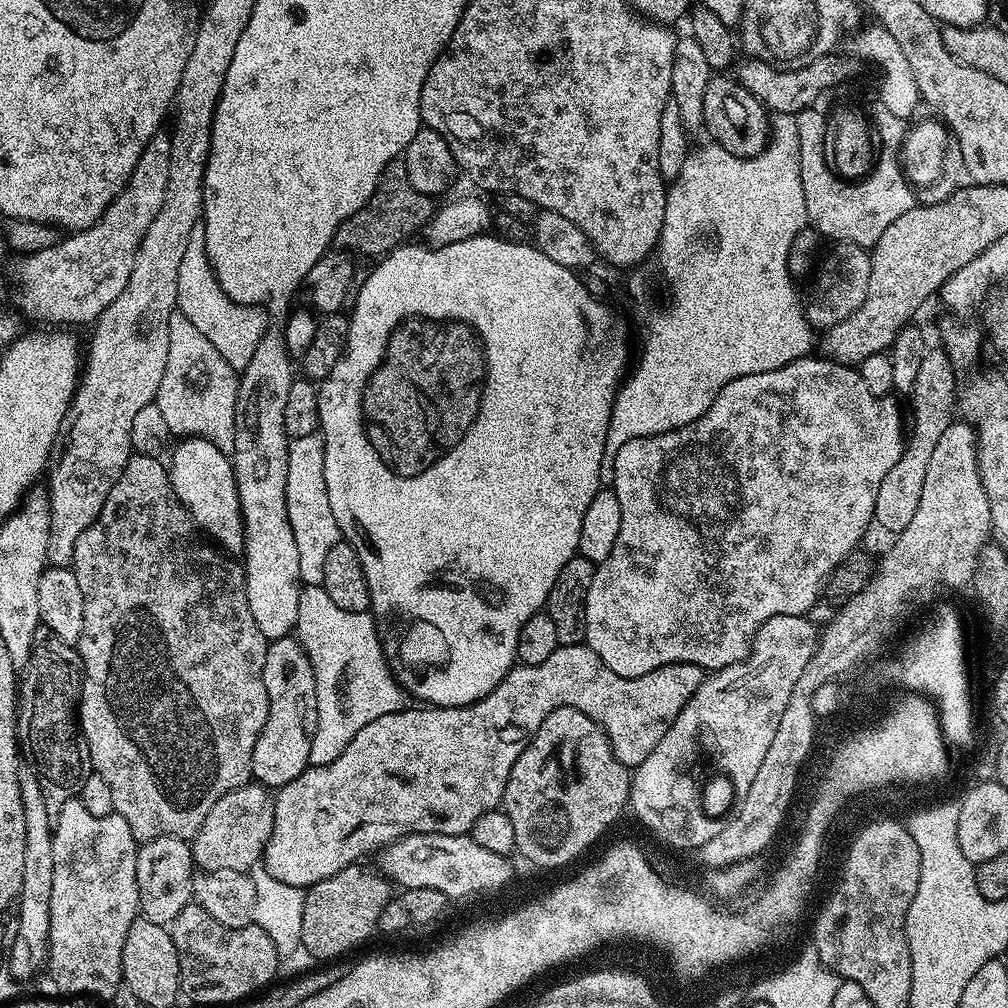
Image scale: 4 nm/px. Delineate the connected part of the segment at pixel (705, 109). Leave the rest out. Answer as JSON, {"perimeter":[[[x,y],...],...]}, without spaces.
{"perimeter":[[[713,74],[710,82],[706,82],[706,94],[702,94],[702,125],[703,131],[708,131],[711,139],[735,156],[756,156],[768,145],[770,139],[770,112],[761,104],[758,98],[749,96],[731,75]]]}

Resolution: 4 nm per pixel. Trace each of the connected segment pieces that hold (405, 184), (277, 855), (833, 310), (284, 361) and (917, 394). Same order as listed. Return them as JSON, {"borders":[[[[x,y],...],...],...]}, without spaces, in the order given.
{"borders":[[[[397,158],[388,165],[384,175],[380,178],[380,184],[376,188],[375,194],[368,200],[366,206],[362,206],[362,210],[358,210],[358,214],[351,216],[346,222],[342,222],[342,226],[338,226],[336,231],[335,243],[341,249],[347,250],[349,253],[360,256],[376,256],[375,258],[383,258],[394,249],[399,248],[409,238],[421,231],[431,219],[434,213],[433,197],[426,194],[418,194],[418,190],[414,190],[414,186],[410,186],[410,178],[406,174],[406,166],[403,159]]],[[[587,643],[562,644],[554,650],[554,654],[550,654],[550,658],[546,658],[546,662],[513,666],[504,675],[502,682],[498,682],[498,686],[494,686],[494,690],[490,690],[490,694],[486,694],[486,698],[473,704],[467,704],[465,708],[438,708],[435,706],[412,708],[412,706],[406,706],[401,712],[391,712],[384,714],[382,718],[374,718],[374,722],[366,722],[366,726],[362,726],[362,730],[358,730],[358,734],[354,734],[350,746],[346,746],[346,750],[342,750],[342,754],[338,754],[338,758],[334,758],[334,762],[321,768],[309,766],[301,776],[294,778],[294,782],[290,782],[285,788],[279,789],[275,793],[272,802],[274,810],[272,833],[268,839],[268,845],[264,848],[262,866],[270,875],[278,878],[278,882],[286,882],[295,888],[307,890],[313,884],[338,874],[343,868],[363,861],[363,856],[368,856],[371,852],[372,855],[379,853],[380,849],[387,848],[389,844],[393,844],[395,840],[401,840],[404,836],[413,834],[463,836],[471,833],[474,822],[478,822],[478,818],[482,818],[482,814],[501,807],[506,782],[510,778],[510,770],[514,766],[514,762],[518,762],[518,754],[522,754],[522,750],[526,750],[526,746],[530,742],[530,738],[534,738],[538,726],[542,726],[542,722],[546,722],[546,718],[550,718],[550,714],[554,714],[554,710],[559,708],[582,710],[582,714],[586,714],[586,718],[594,721],[608,736],[608,741],[612,744],[618,762],[622,762],[625,768],[634,770],[642,762],[646,762],[646,758],[653,752],[654,746],[658,746],[658,742],[662,742],[662,734],[666,734],[666,730],[672,725],[674,718],[678,718],[682,706],[686,706],[686,702],[690,702],[690,698],[696,693],[700,683],[704,681],[705,675],[705,669],[696,664],[671,664],[662,666],[650,674],[642,674],[638,678],[622,678],[618,674],[614,674],[614,670],[610,670],[610,666],[606,666],[602,662],[602,658],[598,658],[598,654],[594,654],[594,650],[588,648]]],[[[843,242],[832,246],[828,257],[821,264],[819,261],[818,267],[811,277],[811,280],[813,279],[812,289],[809,290],[808,300],[806,296],[806,303],[803,305],[804,317],[813,329],[830,329],[838,322],[850,318],[850,314],[854,314],[854,310],[858,310],[858,306],[862,306],[862,302],[866,298],[866,290],[870,286],[871,261],[869,249]]],[[[269,330],[265,332],[262,342],[258,342],[258,350],[254,350],[254,358],[250,358],[250,366],[246,366],[239,373],[240,385],[238,386],[238,406],[236,407],[236,429],[234,430],[234,450],[230,453],[232,469],[236,475],[236,485],[238,486],[238,498],[240,499],[240,513],[244,519],[244,551],[242,553],[242,567],[244,569],[244,581],[246,582],[246,602],[250,606],[250,614],[254,617],[254,626],[268,639],[268,641],[277,640],[283,636],[292,636],[296,619],[298,618],[298,598],[302,581],[300,571],[298,570],[298,546],[294,542],[294,530],[290,530],[290,522],[286,514],[286,466],[288,465],[288,446],[290,438],[286,434],[286,398],[288,397],[290,386],[294,379],[292,373],[294,361],[288,355],[284,333],[280,330]]],[[[941,347],[927,349],[922,358],[919,371],[916,375],[914,386],[910,393],[912,400],[912,414],[914,420],[910,428],[914,434],[909,435],[905,443],[904,452],[899,456],[893,469],[882,478],[878,486],[877,497],[874,502],[873,521],[876,526],[891,532],[900,533],[910,521],[918,508],[918,502],[922,493],[922,485],[926,477],[926,470],[931,455],[940,439],[940,436],[950,427],[956,416],[958,402],[958,383],[954,378],[956,370],[949,362],[948,355]]]]}

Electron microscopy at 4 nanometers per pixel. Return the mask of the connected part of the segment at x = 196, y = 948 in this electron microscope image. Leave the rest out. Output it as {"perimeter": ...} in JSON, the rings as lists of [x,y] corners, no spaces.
{"perimeter":[[[193,902],[186,906],[186,910],[182,910],[182,914],[178,914],[178,918],[174,918],[170,931],[180,959],[179,991],[196,1004],[232,1004],[235,1000],[244,1002],[267,989],[277,979],[276,971],[282,964],[282,958],[276,952],[274,942],[270,942],[270,934],[266,934],[266,930],[255,923],[245,928],[227,928],[222,926],[222,922],[214,922],[206,910]]]}

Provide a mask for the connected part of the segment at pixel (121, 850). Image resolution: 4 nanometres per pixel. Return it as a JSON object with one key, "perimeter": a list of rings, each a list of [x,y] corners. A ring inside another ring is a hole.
{"perimeter":[[[78,798],[67,800],[62,806],[62,810],[54,818],[52,829],[53,854],[54,854],[54,878],[50,891],[50,926],[48,942],[48,959],[46,972],[52,975],[52,980],[56,983],[57,993],[68,998],[85,998],[84,996],[97,996],[100,1000],[111,1001],[116,992],[122,987],[124,980],[122,968],[122,950],[126,943],[126,936],[130,931],[131,924],[140,916],[140,884],[136,880],[136,850],[138,841],[136,835],[130,830],[130,822],[122,818],[118,813],[112,811],[106,818],[97,818],[82,806]]]}

